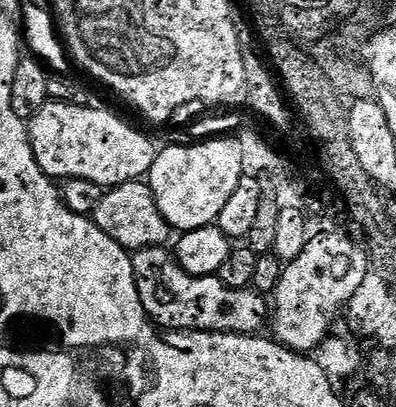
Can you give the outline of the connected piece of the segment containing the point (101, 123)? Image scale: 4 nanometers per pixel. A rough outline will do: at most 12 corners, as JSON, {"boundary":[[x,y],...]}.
{"boundary":[[45,100],[30,151],[53,179],[147,178],[157,146],[108,109]]}

